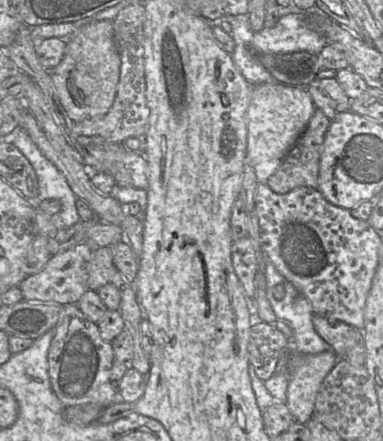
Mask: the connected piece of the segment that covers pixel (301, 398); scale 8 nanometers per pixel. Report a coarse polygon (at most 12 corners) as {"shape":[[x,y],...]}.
{"shape":[[289,348],[286,405],[313,417],[320,386],[338,359],[332,349]]}

